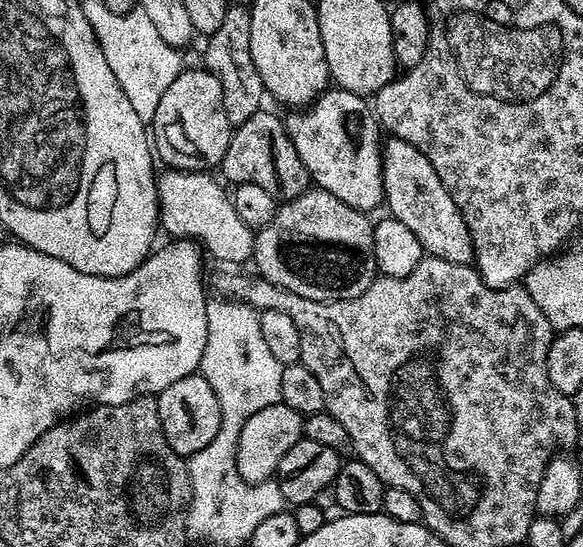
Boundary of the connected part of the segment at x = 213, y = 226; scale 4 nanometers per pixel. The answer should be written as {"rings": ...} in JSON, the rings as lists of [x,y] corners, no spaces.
{"rings":[[[167,169],[157,177],[159,194],[160,224],[171,237],[193,239],[216,260],[225,260],[228,264],[244,264],[252,260],[252,251],[256,245],[255,231],[239,217],[229,193],[213,179],[213,175],[202,172],[186,172]]]}

